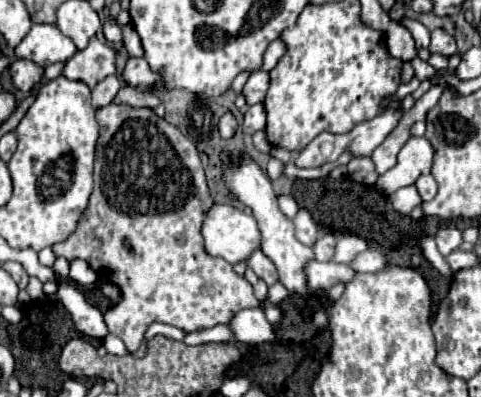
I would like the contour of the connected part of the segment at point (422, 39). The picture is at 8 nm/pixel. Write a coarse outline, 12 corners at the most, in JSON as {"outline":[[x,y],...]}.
{"outline":[[399,19],[419,47],[429,45],[429,29],[415,19]]}

